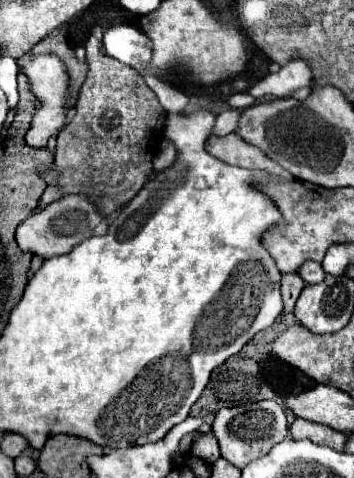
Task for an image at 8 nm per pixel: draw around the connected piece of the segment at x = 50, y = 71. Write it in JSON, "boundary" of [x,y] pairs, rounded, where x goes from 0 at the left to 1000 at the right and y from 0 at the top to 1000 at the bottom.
{"boundary":[[[116,113],[116,117],[59,117],[48,126],[48,134],[59,138],[59,146],[82,159],[82,172],[88,172],[88,192],[99,197],[99,205],[110,209],[110,222],[105,222],[105,234],[93,243],[93,255],[88,255],[88,272],[76,276],[71,293],[82,305],[93,310],[121,310],[133,305],[133,293],[144,280],[161,280],[178,264],[184,264],[184,251],[189,251],[189,238],[184,234],[184,213],[189,213],[189,184],[195,184],[195,167],[189,167],[189,155],[184,155],[184,142],[178,142],[178,130],[155,117],[155,113]]]}

